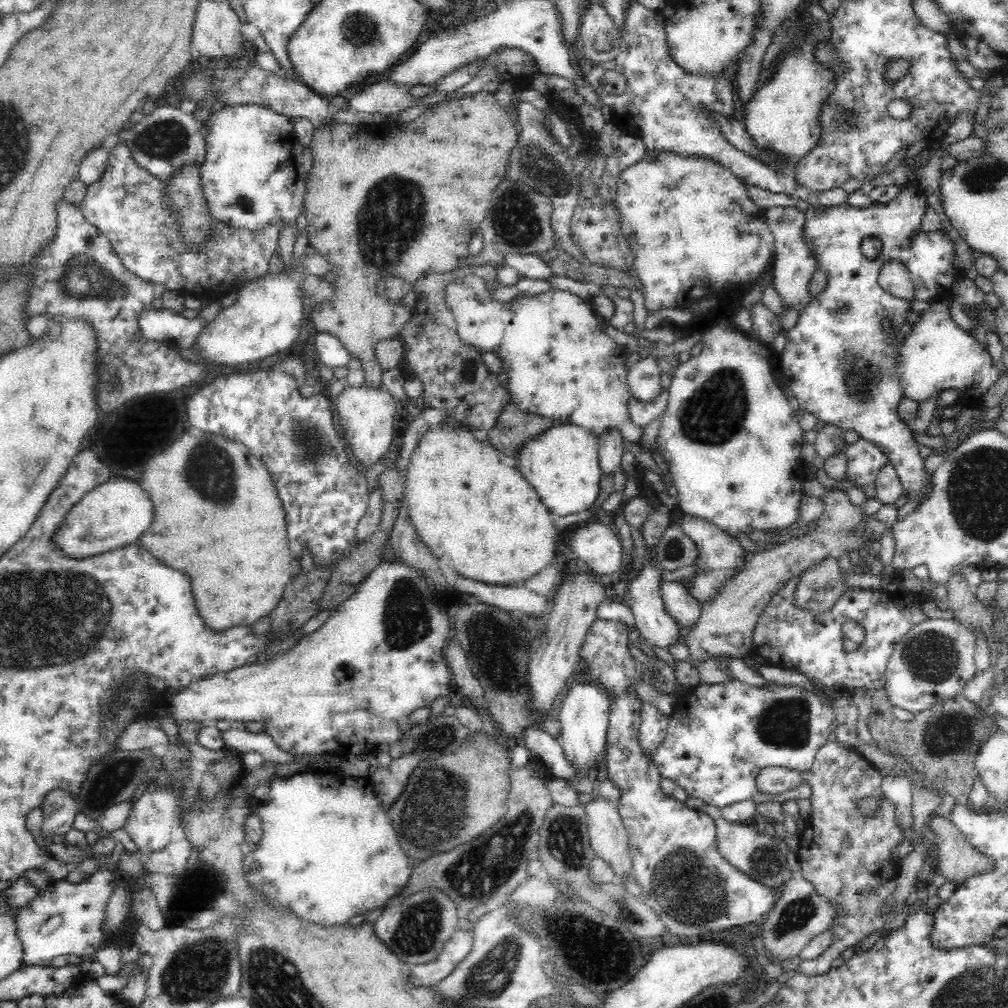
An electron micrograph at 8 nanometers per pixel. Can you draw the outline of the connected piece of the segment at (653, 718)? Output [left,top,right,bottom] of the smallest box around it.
[639,702,669,755]

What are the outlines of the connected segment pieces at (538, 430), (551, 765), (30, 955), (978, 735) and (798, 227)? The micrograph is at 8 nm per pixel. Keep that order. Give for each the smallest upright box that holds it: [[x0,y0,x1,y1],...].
[[488,401,554,458],[522,727,575,780],[16,841,125,966],[867,688,996,801],[766,207,817,312]]

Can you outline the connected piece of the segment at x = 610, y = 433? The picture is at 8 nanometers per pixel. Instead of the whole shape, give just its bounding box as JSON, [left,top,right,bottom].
[598,429,625,475]

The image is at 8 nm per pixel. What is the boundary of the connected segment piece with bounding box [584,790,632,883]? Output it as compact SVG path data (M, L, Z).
M589 790L584 798L587 829L595 856L599 856L614 871L617 882L624 874L632 874L632 855L628 833L618 809L597 792Z

